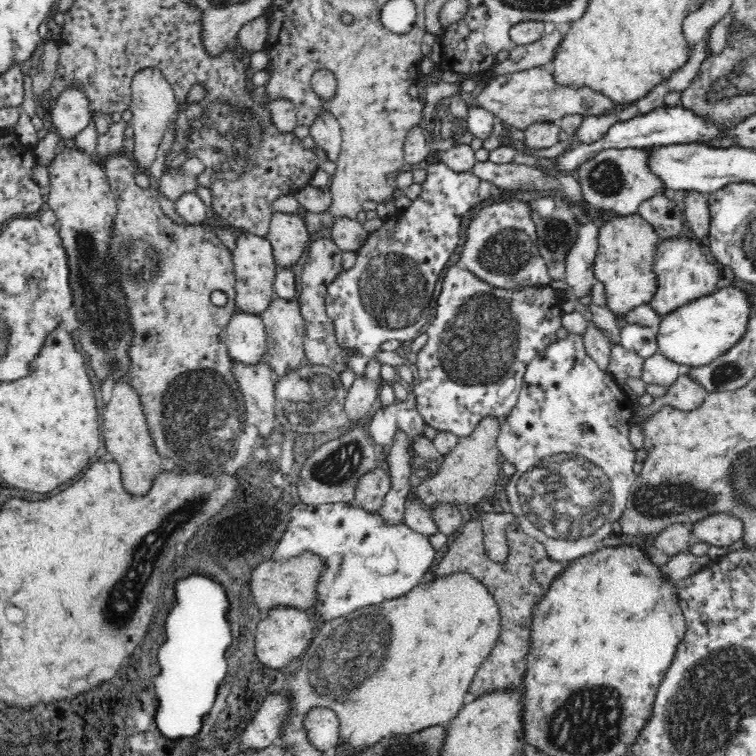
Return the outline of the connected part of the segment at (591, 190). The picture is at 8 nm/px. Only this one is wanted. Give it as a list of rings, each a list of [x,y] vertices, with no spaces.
[[[609,148],[601,150],[594,158],[583,162],[574,171],[582,188],[585,202],[592,208],[611,210],[613,214],[636,214],[642,202],[654,198],[657,194],[669,193],[662,182],[647,165],[647,149]]]

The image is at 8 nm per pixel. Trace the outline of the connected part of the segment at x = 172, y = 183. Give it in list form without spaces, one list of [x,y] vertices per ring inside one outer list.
[[[198,156],[187,158],[173,169],[165,169],[159,178],[158,190],[173,202],[182,198],[182,194],[198,188],[198,177],[204,172],[205,166]]]

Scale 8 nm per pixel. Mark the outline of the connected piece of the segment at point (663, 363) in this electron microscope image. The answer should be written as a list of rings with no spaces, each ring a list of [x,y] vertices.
[[[656,352],[650,358],[644,359],[644,368],[640,379],[647,385],[661,385],[664,388],[672,387],[676,378],[685,368],[673,360],[666,358],[662,353]]]

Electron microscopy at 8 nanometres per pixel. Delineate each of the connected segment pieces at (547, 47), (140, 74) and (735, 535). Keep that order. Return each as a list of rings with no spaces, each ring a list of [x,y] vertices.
[[[559,27],[550,34],[542,35],[540,40],[532,42],[532,44],[517,45],[512,51],[510,51],[510,57],[504,60],[502,64],[497,64],[491,71],[493,76],[502,76],[504,74],[510,74],[521,70],[528,70],[534,67],[549,67],[554,61],[558,46],[564,38],[565,27]]]
[[[156,67],[139,70],[131,82],[131,112],[134,135],[134,149],[130,156],[140,171],[148,170],[156,158],[160,141],[169,123],[176,117],[176,97],[172,85],[164,78],[162,71]]]
[[[711,513],[699,522],[691,524],[694,541],[728,547],[742,539],[746,533],[740,517],[729,513]]]

